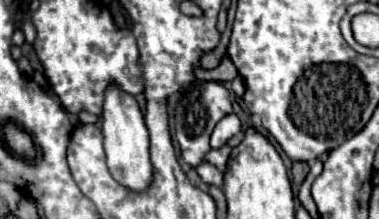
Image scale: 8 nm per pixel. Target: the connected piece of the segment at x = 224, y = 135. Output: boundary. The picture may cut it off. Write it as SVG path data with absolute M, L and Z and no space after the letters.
M235 113L225 115L225 117L217 123L217 127L215 127L213 135L211 135L211 147L213 147L213 149L223 147L223 145L225 145L233 135L237 135L237 133L241 133L241 121L239 121L239 117L237 117Z

